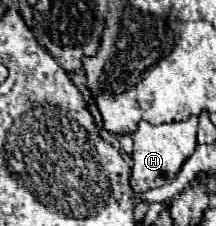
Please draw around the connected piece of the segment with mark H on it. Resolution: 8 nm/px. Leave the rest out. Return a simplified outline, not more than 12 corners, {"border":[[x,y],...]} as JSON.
{"border":[[197,116],[133,132],[131,188],[169,184],[195,152]]}

